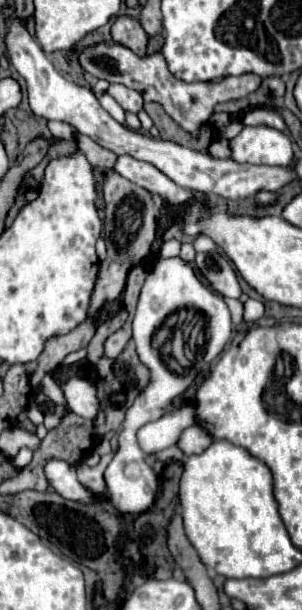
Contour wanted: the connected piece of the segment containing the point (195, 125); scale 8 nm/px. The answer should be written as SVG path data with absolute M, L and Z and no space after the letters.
M97 43L95 47L83 49L79 53L79 63L81 67L95 75L97 79L105 79L109 83L121 83L129 89L135 89L143 95L145 101L155 101L159 103L165 113L191 137L199 137L201 133L201 125L205 125L209 121L209 117L213 115L213 107L221 101L231 101L231 99L241 99L247 97L249 93L253 93L261 79L259 75L239 75L239 77L225 77L221 81L207 81L207 83L183 83L179 79L175 79L161 53L153 53L149 57L137 57L131 49L123 47L123 45L105 45L105 43Z

